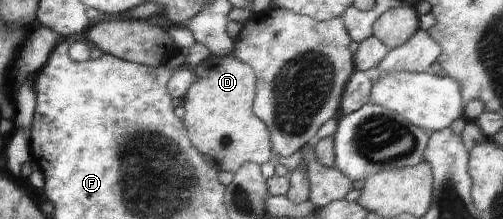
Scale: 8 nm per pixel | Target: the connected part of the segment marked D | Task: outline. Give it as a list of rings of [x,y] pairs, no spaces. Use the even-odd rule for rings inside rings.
[[[210,55],[202,64],[193,68],[197,80],[190,87],[191,94],[185,98],[185,116],[183,122],[187,122],[187,130],[191,130],[191,142],[203,150],[212,162],[215,162],[220,170],[238,173],[247,163],[254,163],[261,167],[265,163],[271,163],[276,158],[271,144],[269,128],[253,114],[253,96],[255,96],[255,74],[246,63],[241,63],[233,55],[217,57]]]

